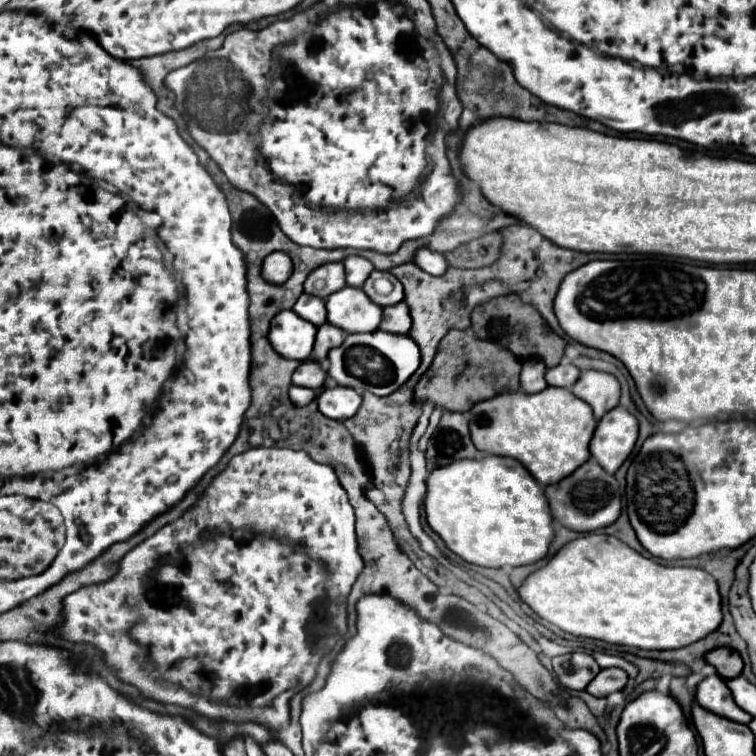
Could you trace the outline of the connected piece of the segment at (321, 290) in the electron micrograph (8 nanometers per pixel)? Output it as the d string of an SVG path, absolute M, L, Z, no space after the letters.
M324 264L318 270L312 270L304 282L304 294L312 294L318 298L328 298L332 292L346 286L344 280L344 264Z

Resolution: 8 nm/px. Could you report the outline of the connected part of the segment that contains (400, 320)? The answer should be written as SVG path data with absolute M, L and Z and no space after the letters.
M400 302L398 306L384 308L382 322L380 322L380 330L392 332L392 334L408 334L408 330L410 330L408 306L404 302Z

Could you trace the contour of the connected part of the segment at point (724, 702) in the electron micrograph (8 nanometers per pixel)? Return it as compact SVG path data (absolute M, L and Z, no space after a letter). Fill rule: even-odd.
M714 674L714 676L706 676L698 688L696 688L696 702L722 716L722 718L728 718L728 720L734 720L734 722L740 722L740 724L748 724L752 720L750 714L746 714L740 706L736 706L734 698L732 698L732 692L728 690L728 686L724 684L724 680Z

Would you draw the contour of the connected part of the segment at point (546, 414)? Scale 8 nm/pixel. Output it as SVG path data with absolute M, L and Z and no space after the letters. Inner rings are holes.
M548 386L536 394L498 394L474 404L464 414L470 424L472 442L480 452L518 460L544 486L566 478L590 456L588 442L596 428L596 418L590 406L566 388Z

